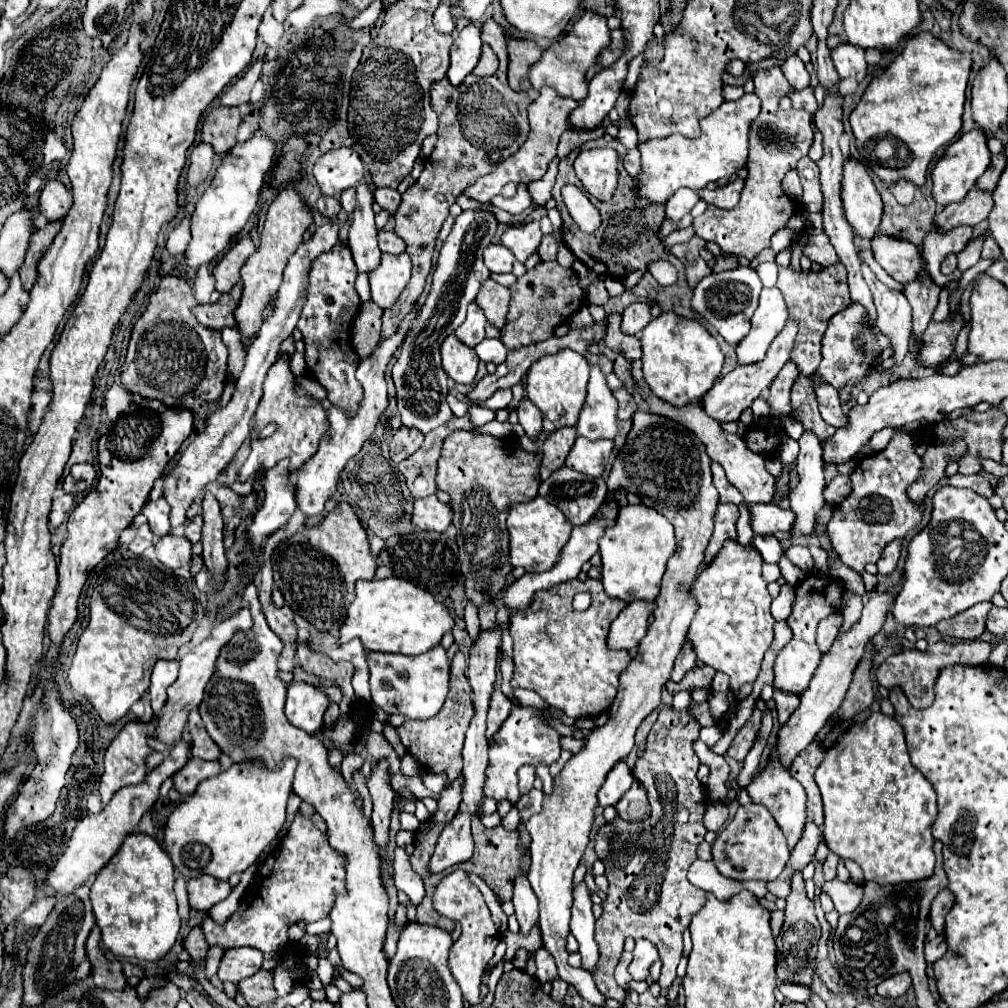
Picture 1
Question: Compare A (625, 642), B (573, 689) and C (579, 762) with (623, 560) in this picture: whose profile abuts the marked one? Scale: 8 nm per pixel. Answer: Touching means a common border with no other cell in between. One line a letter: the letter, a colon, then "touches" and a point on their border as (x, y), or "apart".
A: touches (640, 600)
B: touches (609, 595)
C: touches (674, 537)

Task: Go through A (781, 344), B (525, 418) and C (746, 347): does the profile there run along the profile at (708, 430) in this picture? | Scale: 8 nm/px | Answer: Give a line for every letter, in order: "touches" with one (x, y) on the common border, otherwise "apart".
A: touches (707, 413)
B: apart
C: apart

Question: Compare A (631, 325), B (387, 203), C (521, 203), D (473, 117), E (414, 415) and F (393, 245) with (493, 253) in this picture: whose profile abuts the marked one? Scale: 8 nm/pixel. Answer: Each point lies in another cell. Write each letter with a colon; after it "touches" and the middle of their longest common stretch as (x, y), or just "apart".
A: apart
B: apart
C: apart
D: apart
E: touches (484, 260)
F: apart

